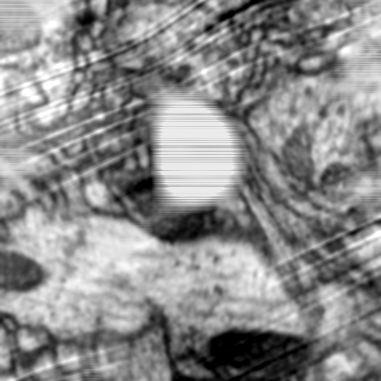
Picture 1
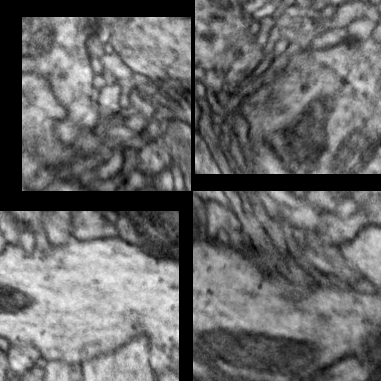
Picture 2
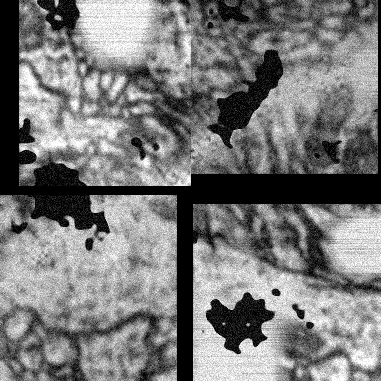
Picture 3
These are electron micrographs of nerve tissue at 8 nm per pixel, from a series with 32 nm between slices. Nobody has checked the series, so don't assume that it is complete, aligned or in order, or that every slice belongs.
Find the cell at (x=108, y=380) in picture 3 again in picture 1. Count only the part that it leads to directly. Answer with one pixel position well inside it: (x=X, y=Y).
(x=141, y=372)

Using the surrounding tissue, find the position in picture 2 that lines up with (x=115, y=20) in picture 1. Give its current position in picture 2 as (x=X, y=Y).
(x=123, y=24)

